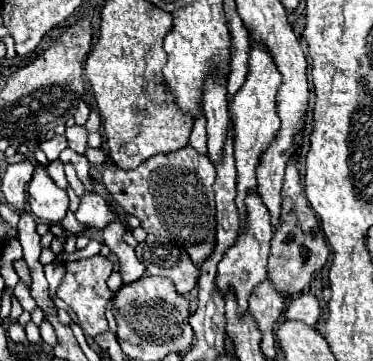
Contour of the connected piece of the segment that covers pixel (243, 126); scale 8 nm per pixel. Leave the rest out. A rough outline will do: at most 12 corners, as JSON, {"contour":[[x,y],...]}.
{"contour":[[251,42],[249,76],[229,104],[237,206],[257,188],[261,152],[279,130],[281,84],[271,54]]}

